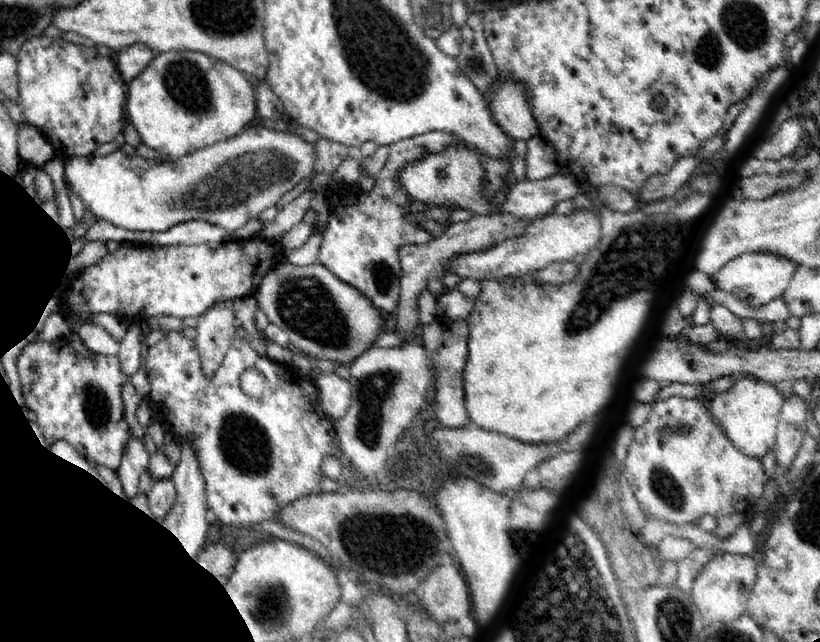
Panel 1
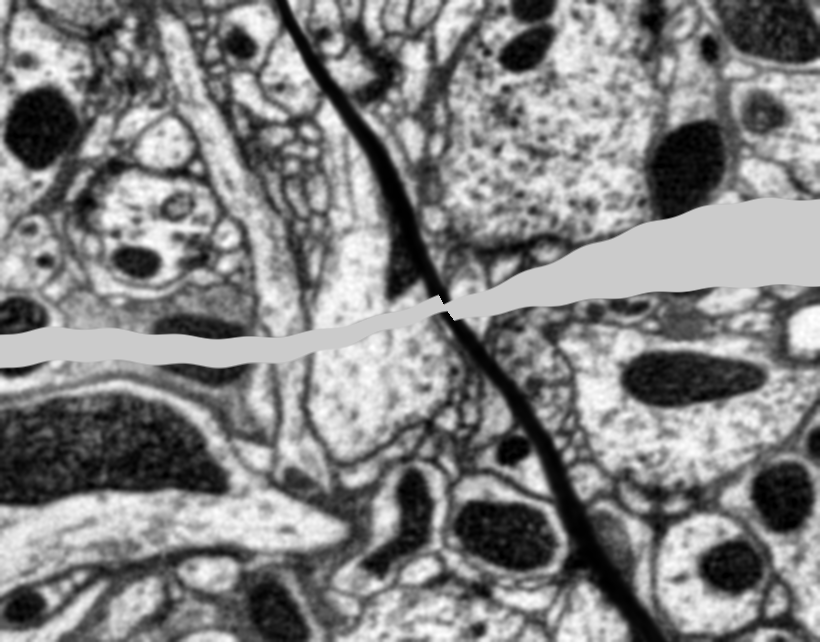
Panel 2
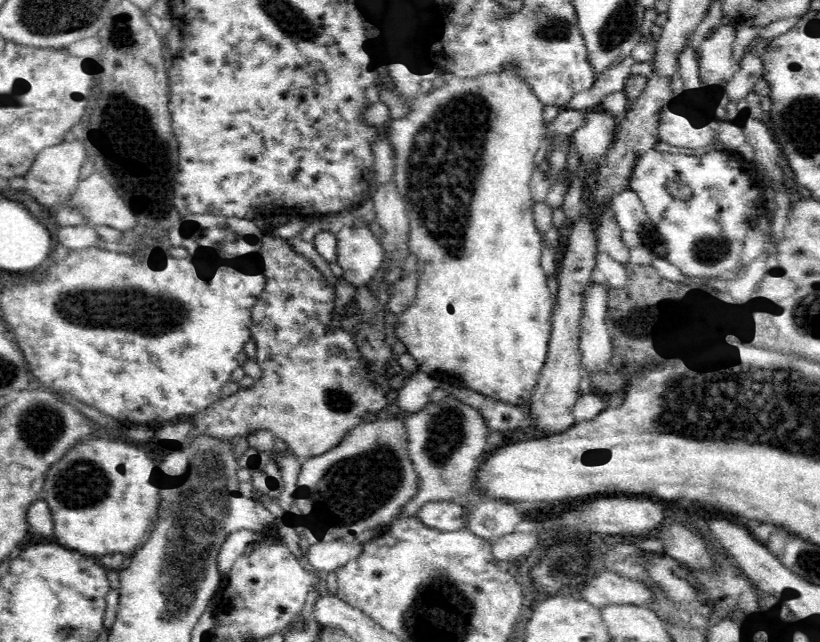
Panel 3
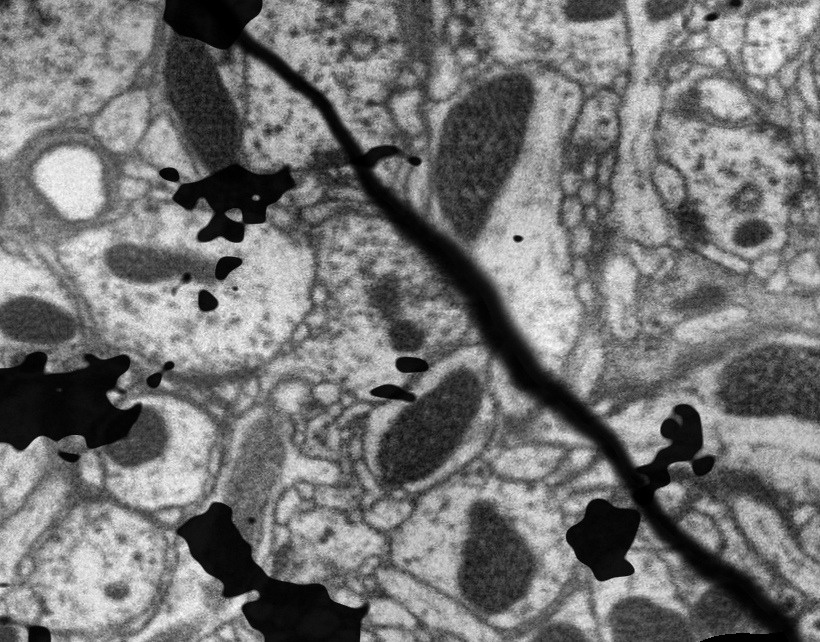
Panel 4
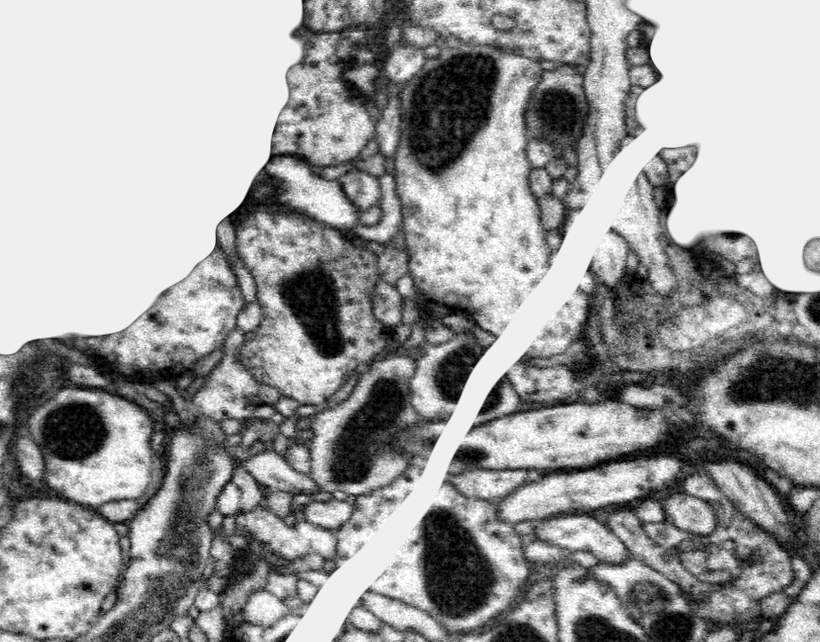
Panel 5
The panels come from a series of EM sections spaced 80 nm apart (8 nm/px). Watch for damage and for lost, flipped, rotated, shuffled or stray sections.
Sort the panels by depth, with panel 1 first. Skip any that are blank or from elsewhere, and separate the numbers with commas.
1, 2, 3, 4, 5

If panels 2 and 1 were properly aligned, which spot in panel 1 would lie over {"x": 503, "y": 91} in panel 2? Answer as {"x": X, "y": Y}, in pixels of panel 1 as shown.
{"x": 685, "y": 84}

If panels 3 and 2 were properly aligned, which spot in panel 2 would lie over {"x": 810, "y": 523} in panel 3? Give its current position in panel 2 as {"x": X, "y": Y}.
{"x": 27, "y": 563}

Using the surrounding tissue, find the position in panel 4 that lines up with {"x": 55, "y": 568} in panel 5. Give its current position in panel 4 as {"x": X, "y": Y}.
{"x": 105, "y": 573}

